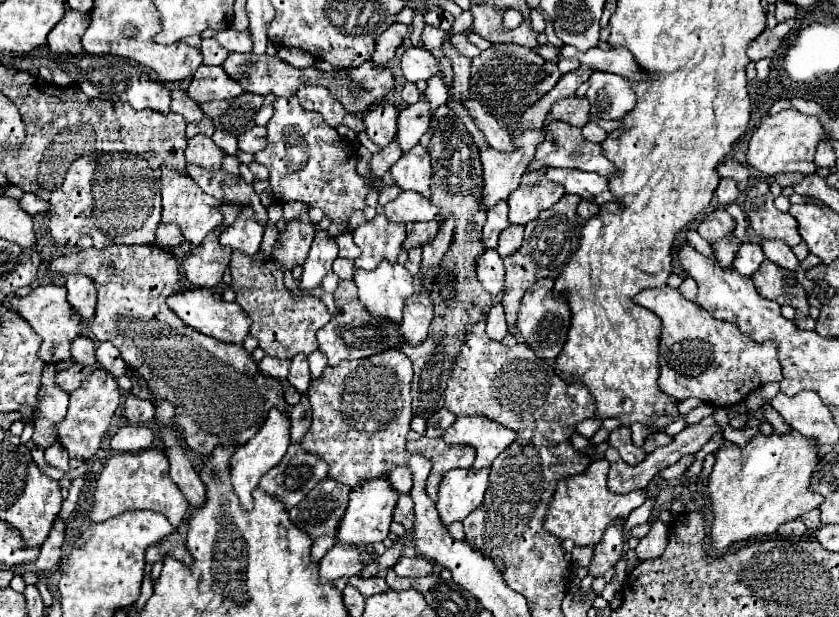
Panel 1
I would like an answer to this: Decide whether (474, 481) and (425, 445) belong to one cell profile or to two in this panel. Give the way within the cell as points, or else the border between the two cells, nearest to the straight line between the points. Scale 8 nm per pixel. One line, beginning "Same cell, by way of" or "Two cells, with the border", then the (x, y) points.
Two cells, with the border (435, 503), (437, 503), (438, 499), (440, 482), (442, 481), (442, 478), (444, 477), (444, 474), (446, 474), (446, 472), (461, 467), (472, 467)

